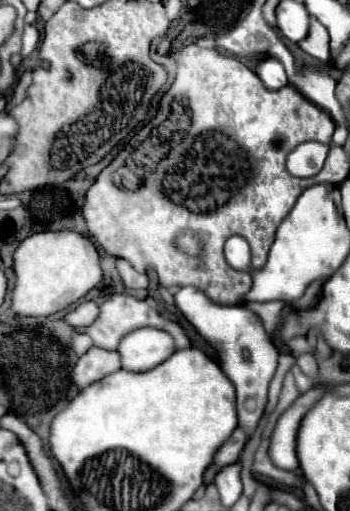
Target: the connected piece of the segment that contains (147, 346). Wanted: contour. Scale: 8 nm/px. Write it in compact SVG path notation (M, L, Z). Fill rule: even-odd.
M141 328L121 340L121 364L131 372L145 372L167 360L175 352L173 338L159 328Z

